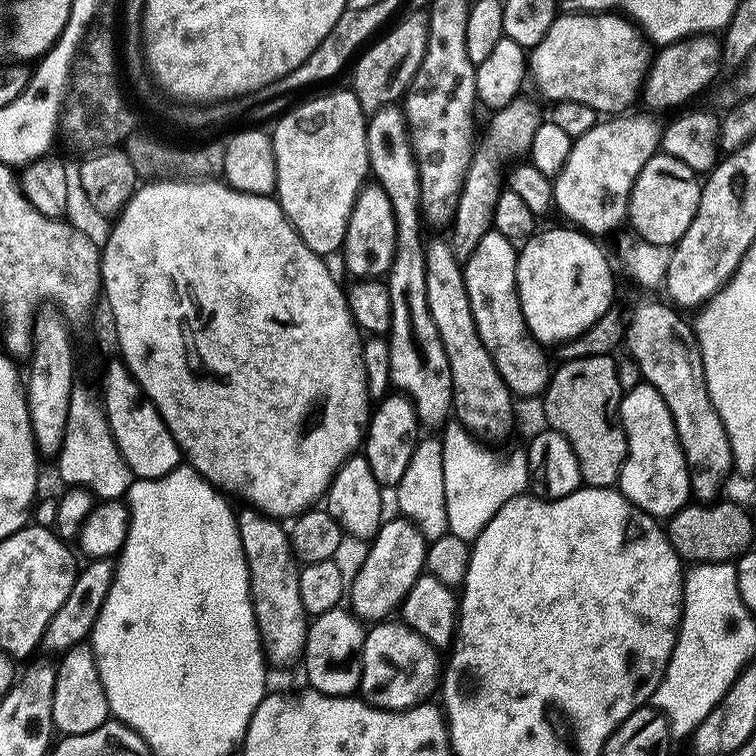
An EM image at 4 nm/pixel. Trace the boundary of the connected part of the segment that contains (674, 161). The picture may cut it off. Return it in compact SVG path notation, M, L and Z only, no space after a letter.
M667 154L652 156L638 174L628 195L627 223L632 223L639 239L658 246L675 246L679 244L682 234L690 230L694 214L698 210L702 180L698 173L686 162Z

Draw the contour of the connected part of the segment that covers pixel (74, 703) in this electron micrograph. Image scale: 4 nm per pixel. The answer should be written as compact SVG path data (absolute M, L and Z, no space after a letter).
M91 643L76 644L59 660L60 668L55 669L56 685L52 695L53 729L64 736L81 736L90 730L98 730L98 726L108 723L110 709Z

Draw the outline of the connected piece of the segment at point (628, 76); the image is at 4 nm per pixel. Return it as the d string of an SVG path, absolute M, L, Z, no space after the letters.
M620 14L557 15L548 32L530 52L530 70L540 79L548 102L586 102L597 114L624 114L642 96L654 59L645 33Z

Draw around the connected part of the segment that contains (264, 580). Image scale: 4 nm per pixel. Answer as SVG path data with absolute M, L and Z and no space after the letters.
M251 506L241 509L236 517L236 525L248 563L248 585L260 643L267 663L284 668L294 663L300 655L300 659L305 655L310 640L310 617L302 606L302 594L298 594L300 568L292 555L285 525L280 525L283 523L279 519L257 512Z

